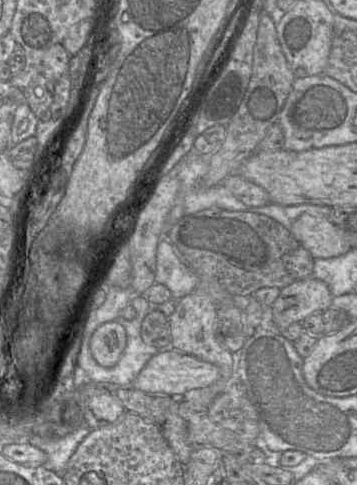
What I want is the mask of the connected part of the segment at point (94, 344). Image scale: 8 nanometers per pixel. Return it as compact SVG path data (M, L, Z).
M116 321L100 325L90 338L91 354L102 367L114 367L121 359L127 344L124 327Z

